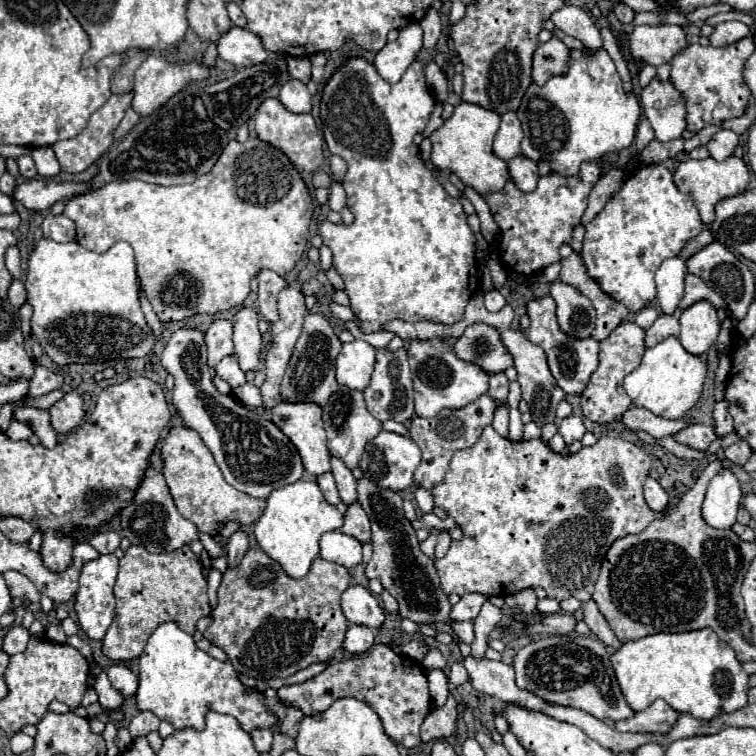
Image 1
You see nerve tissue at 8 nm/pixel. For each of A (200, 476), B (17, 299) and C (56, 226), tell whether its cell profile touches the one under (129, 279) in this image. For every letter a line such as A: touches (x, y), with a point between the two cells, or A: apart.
A: apart
B: touches (25, 290)
C: touches (58, 241)

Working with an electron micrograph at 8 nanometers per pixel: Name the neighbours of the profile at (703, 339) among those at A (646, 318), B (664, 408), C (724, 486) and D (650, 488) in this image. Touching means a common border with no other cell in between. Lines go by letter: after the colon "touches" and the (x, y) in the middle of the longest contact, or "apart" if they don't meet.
A: apart
B: touches (686, 350)
C: apart
D: apart

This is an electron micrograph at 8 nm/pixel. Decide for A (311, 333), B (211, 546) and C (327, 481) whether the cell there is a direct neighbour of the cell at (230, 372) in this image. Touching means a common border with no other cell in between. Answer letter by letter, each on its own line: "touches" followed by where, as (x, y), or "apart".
A: apart
B: apart
C: apart

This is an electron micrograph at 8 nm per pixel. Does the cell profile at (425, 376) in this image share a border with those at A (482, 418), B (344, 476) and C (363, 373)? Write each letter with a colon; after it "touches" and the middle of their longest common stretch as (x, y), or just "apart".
A: touches (450, 408)
B: apart
C: apart

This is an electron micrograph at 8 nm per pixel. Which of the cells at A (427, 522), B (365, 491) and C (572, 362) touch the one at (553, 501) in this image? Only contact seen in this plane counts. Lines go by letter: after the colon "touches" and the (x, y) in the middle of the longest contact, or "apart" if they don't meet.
A: touches (453, 520)
B: touches (439, 578)
C: apart

